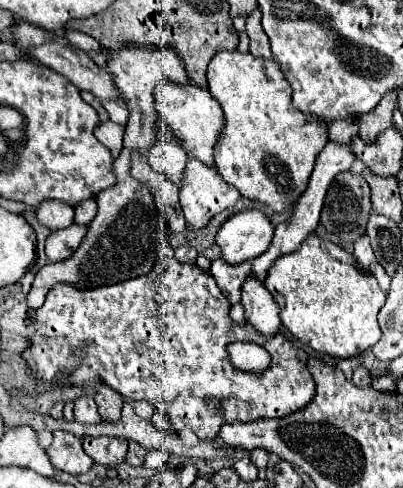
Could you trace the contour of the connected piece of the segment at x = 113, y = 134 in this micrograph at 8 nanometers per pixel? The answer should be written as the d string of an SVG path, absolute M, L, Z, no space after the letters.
M112 121L100 123L100 125L96 127L94 135L96 135L96 139L98 139L100 143L104 143L104 145L110 149L110 153L112 153L114 159L120 155L120 151L122 151L122 137L124 137L122 125L116 125L116 123L112 123Z

